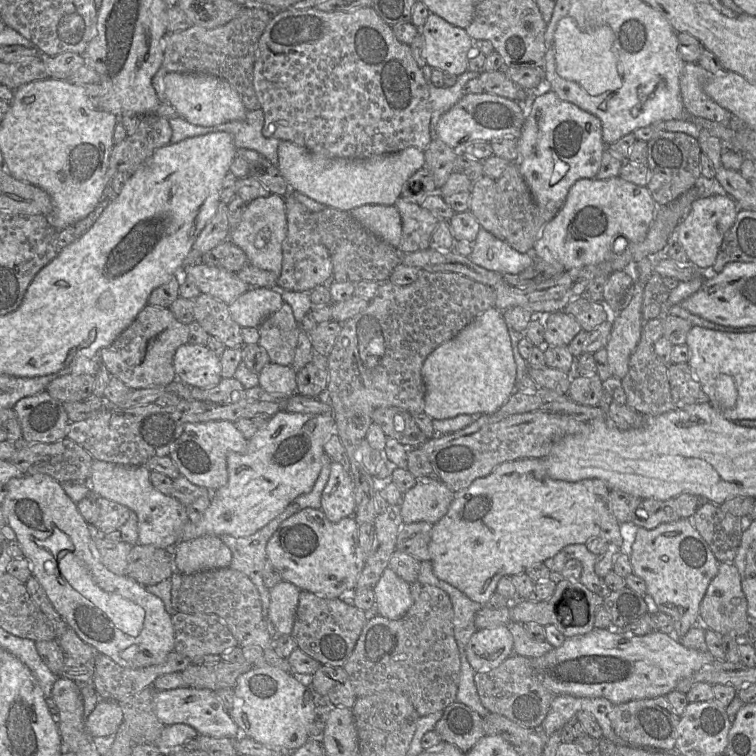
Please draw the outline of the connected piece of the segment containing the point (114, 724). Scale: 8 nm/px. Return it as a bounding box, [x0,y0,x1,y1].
[84,699,123,737]

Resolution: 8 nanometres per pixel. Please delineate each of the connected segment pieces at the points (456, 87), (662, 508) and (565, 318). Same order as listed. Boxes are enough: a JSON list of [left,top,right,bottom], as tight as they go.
[[421,65,480,136],[632,498,680,529],[544,310,582,346]]

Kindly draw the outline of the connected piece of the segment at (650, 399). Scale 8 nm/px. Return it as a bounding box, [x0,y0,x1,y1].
[621,328,674,417]

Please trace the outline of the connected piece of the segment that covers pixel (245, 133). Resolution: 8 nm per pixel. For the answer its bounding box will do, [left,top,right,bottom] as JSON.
[214,109,281,166]

